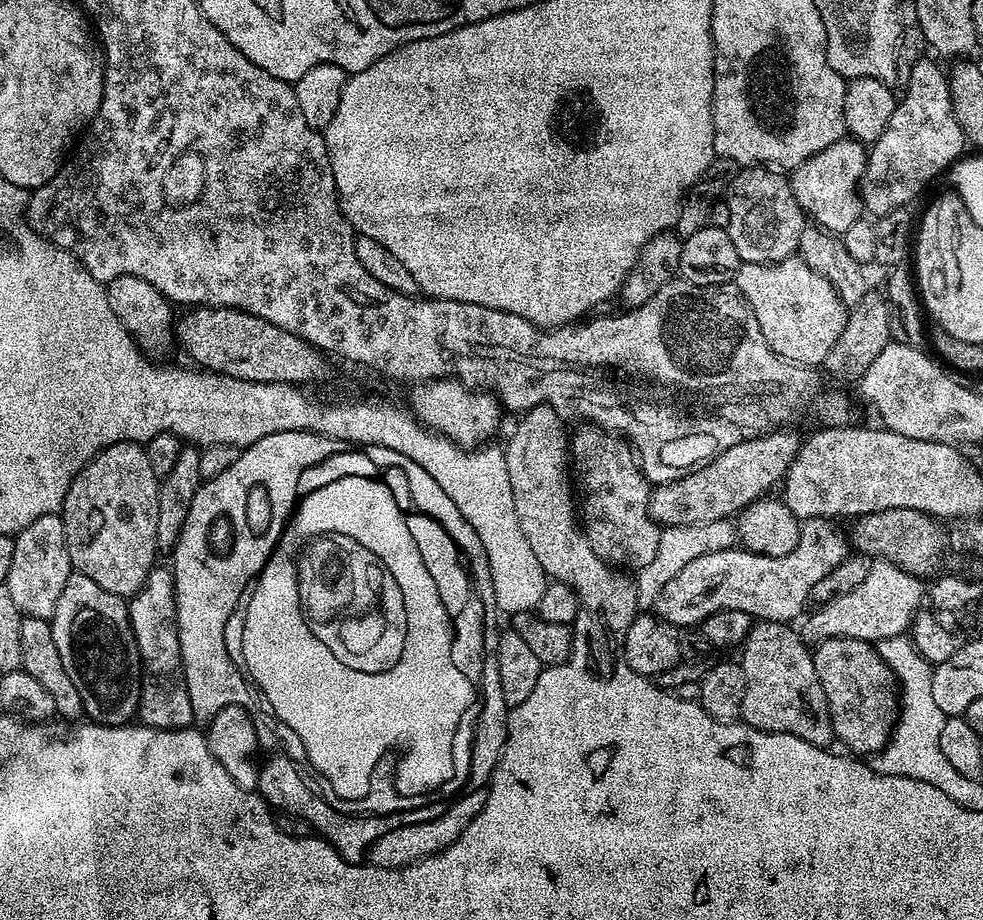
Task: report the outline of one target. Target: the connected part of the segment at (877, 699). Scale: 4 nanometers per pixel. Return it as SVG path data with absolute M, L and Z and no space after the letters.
M830 638L821 640L812 652L814 670L818 670L818 678L822 682L822 690L826 690L826 702L830 706L830 722L832 734L837 741L845 744L852 754L875 754L888 745L892 730L896 726L896 718L900 714L898 685L892 671L886 666L879 651L869 641L858 638Z

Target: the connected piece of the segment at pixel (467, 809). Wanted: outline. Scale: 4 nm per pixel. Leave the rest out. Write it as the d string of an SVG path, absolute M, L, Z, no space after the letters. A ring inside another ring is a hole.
M468 790L455 801L457 804L449 812L444 812L441 816L426 821L425 824L401 823L394 830L382 834L382 838L378 838L378 842L374 842L368 847L367 863L379 868L405 868L418 860L425 860L427 856L432 856L435 852L441 852L460 837L462 830L466 830L469 822L482 810L487 797L487 791Z

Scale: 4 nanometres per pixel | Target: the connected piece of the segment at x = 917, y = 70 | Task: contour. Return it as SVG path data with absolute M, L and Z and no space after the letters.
M931 59L920 60L910 70L910 78L903 85L904 96L902 92L886 130L868 152L869 164L864 168L860 199L873 217L905 207L906 201L900 196L914 199L939 172L947 173L965 155L966 141L950 102L948 72Z

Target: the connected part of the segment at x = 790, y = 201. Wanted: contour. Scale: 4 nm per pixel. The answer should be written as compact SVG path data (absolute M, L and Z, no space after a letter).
M768 166L741 167L728 182L726 203L730 210L730 242L734 242L734 250L738 250L743 263L777 264L797 255L806 217L783 171Z

